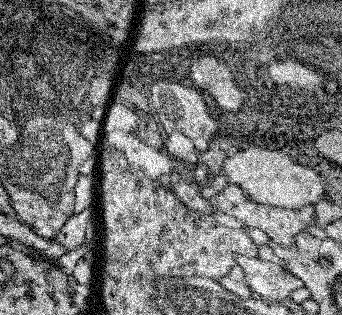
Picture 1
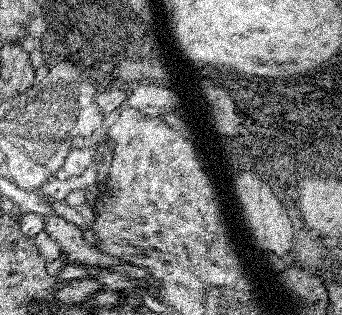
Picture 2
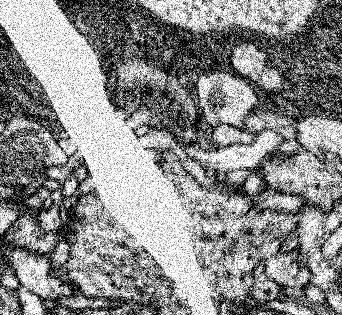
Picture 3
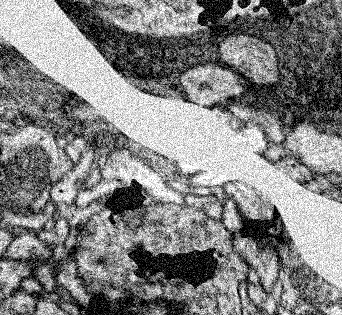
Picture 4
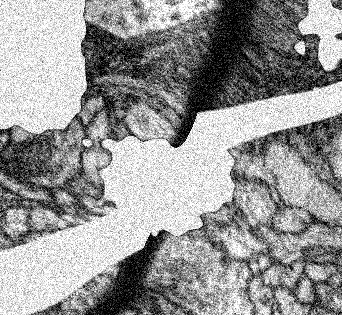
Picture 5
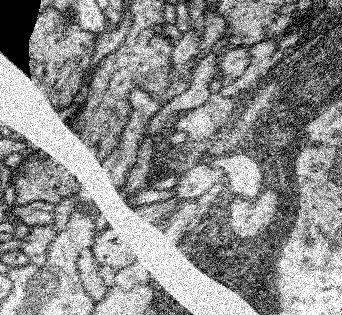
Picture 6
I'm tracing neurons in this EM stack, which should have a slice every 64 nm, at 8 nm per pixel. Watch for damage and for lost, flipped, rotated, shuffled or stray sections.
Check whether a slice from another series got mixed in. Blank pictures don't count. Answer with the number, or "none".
none

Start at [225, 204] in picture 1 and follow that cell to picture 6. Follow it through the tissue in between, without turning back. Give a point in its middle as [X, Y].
[116, 247]

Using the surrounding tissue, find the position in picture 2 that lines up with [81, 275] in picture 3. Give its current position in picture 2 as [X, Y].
[103, 239]

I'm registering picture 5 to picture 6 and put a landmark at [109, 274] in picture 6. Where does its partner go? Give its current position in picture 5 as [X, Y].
[277, 202]

